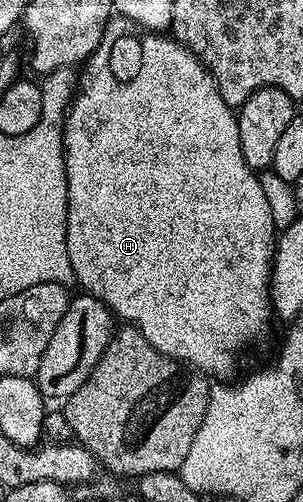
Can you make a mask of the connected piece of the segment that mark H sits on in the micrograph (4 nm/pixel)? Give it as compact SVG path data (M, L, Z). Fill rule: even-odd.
M121 18L111 19L106 25L106 33L82 70L76 84L76 95L70 102L66 122L62 126L62 153L66 159L68 182L66 245L74 279L86 287L83 289L89 295L106 303L119 321L144 334L156 350L203 374L222 376L233 366L234 355L249 340L256 339L265 330L266 323L272 320L270 265L276 243L276 229L270 209L272 200L266 197L258 181L259 173L250 168L248 162L244 162L244 154L240 154L240 130L235 109L228 107L224 98L220 98L220 90L216 90L216 82L210 77L209 70L185 44L166 34L145 30L137 32L135 25Z

